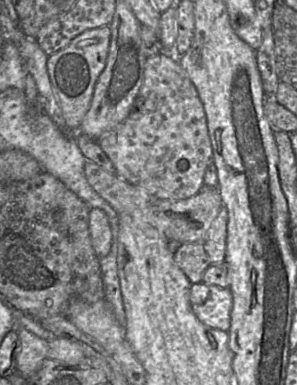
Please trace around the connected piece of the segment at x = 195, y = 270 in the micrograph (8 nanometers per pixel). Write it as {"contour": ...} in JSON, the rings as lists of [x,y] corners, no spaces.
{"contour":[[[203,242],[184,243],[173,251],[173,255],[191,283],[202,283],[203,274],[211,265]]]}

